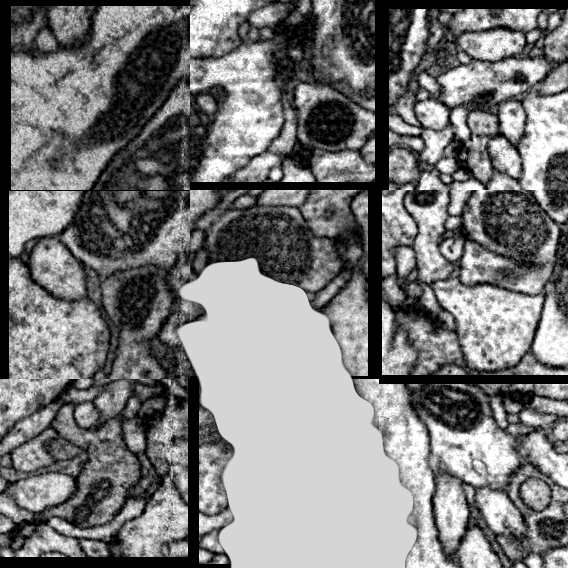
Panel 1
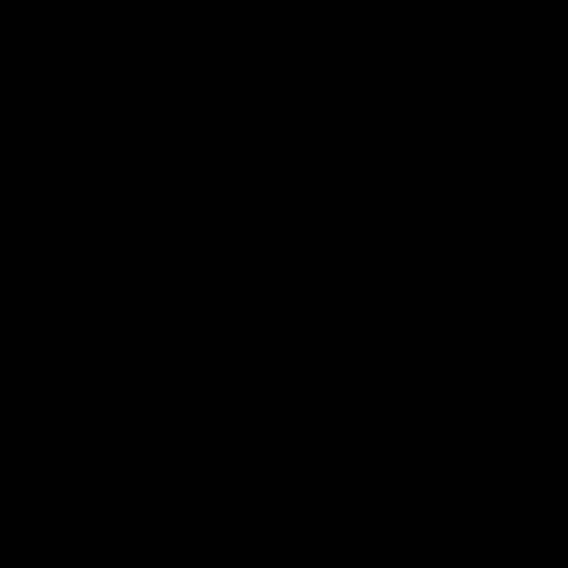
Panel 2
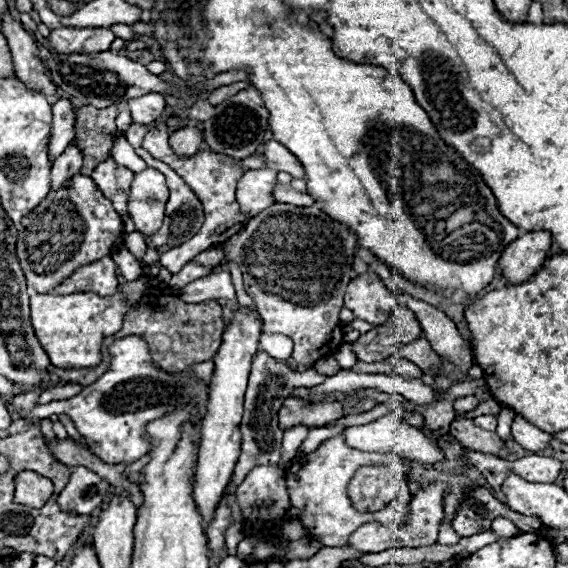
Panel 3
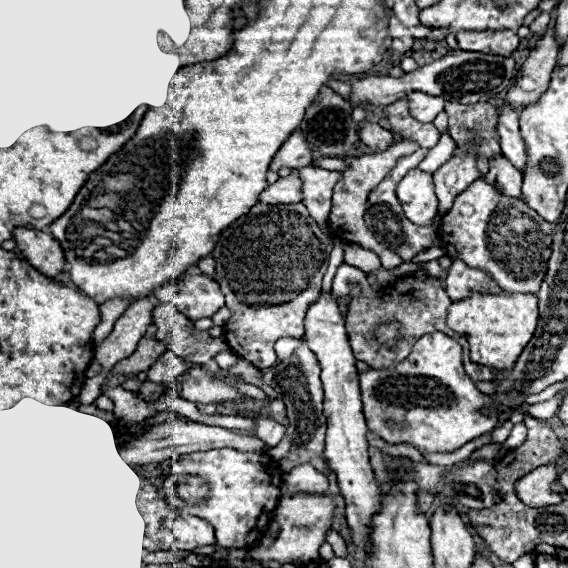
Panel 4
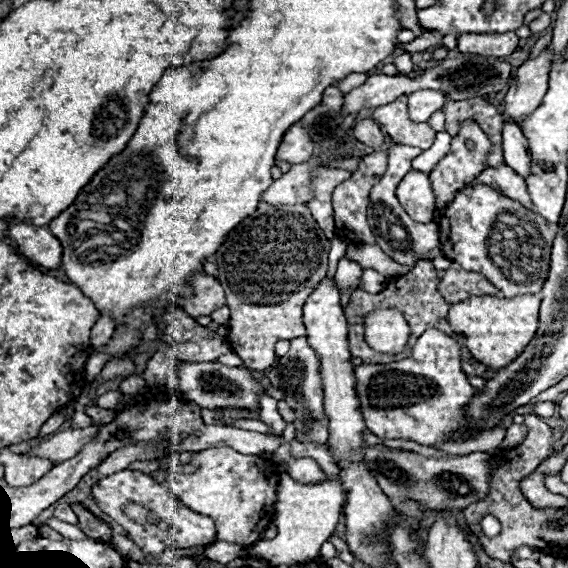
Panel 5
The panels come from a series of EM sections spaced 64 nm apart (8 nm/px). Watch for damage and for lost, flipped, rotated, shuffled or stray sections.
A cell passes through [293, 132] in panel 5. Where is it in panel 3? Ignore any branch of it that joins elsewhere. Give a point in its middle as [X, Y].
[277, 158]

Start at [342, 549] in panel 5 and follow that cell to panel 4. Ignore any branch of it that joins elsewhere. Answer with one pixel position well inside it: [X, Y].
[340, 546]

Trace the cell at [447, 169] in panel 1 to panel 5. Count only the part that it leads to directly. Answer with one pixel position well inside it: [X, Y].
[409, 242]

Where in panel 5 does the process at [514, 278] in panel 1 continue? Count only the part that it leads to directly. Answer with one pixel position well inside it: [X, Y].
[457, 285]

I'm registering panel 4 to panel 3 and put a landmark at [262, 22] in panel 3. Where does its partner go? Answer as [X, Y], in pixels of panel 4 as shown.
[305, 22]

